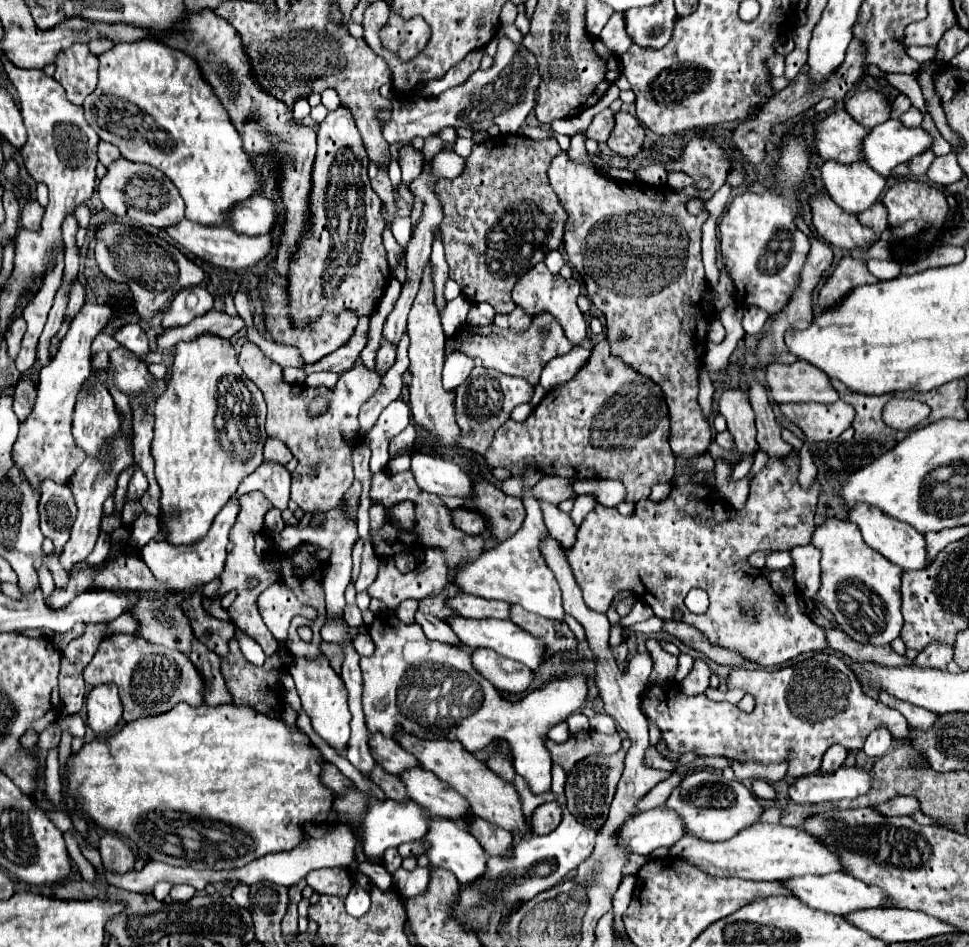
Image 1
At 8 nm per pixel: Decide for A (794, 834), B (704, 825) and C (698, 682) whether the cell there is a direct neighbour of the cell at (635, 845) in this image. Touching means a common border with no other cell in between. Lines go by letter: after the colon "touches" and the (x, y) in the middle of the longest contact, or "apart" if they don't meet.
A: touches (676, 841)
B: touches (675, 817)
C: apart

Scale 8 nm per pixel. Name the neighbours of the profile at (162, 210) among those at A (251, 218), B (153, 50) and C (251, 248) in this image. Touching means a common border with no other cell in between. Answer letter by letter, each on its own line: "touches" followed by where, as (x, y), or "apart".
A: apart
B: touches (164, 174)
C: touches (174, 225)

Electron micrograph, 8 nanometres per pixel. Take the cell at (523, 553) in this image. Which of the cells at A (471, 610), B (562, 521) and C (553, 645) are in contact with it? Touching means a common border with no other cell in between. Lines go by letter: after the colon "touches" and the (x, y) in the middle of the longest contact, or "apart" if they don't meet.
A: touches (487, 598)
B: touches (542, 517)
C: touches (536, 614)

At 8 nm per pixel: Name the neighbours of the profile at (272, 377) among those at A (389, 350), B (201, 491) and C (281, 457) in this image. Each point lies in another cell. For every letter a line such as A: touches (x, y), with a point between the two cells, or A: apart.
A: touches (377, 371)
B: touches (257, 387)
C: touches (282, 443)

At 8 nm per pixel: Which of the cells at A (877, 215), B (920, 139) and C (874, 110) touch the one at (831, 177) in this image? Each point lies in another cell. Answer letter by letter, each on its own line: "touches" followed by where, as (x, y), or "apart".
A: touches (869, 206)
B: touches (873, 168)
C: apart

